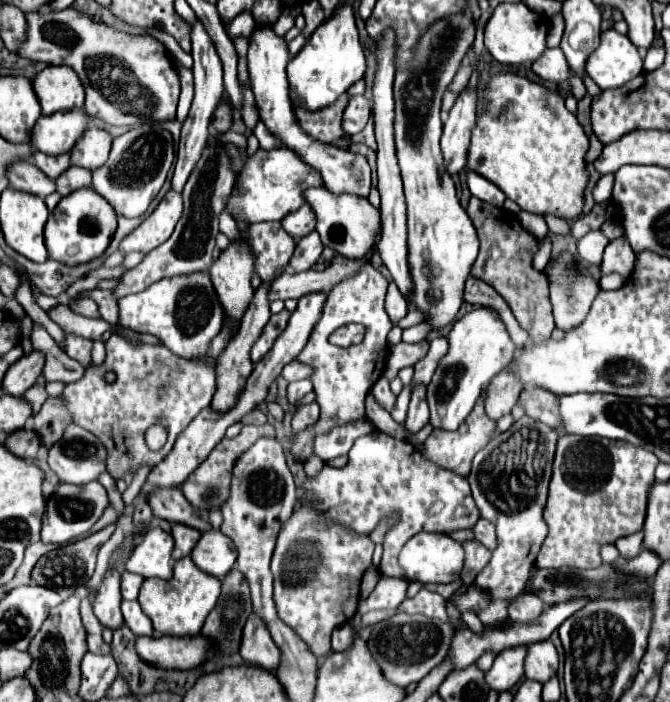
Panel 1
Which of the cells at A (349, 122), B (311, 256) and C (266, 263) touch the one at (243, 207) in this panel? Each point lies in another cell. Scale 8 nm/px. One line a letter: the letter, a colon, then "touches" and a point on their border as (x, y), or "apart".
A: apart
B: touches (305, 235)
C: touches (279, 223)

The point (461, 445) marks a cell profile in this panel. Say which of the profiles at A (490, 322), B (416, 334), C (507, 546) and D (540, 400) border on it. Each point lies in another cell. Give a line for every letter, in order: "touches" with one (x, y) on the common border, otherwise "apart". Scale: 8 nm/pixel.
A: touches (463, 422)
B: apart
C: touches (477, 453)
D: apart

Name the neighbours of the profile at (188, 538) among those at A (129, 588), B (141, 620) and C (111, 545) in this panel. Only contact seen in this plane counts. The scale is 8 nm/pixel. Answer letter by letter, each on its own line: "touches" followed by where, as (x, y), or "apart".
A: apart
B: apart
C: apart

